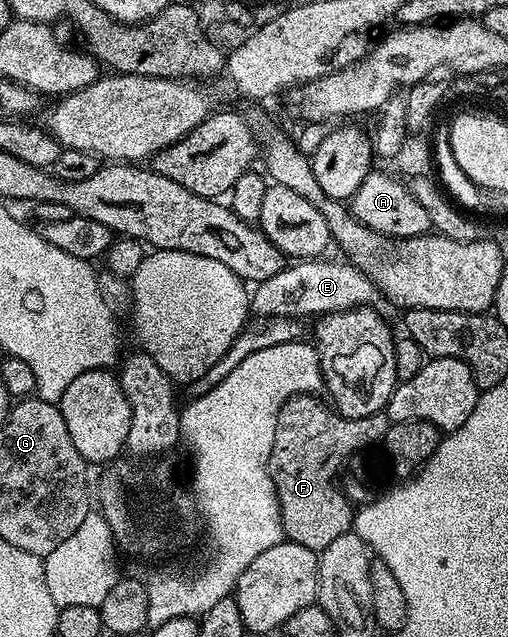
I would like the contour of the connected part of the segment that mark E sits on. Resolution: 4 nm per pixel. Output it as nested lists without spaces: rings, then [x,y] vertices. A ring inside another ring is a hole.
[[[316,258],[314,260],[301,260],[288,263],[280,272],[273,274],[273,278],[260,280],[254,285],[249,296],[249,308],[256,317],[260,316],[293,316],[304,318],[318,318],[324,312],[340,312],[350,308],[362,308],[372,303],[371,299],[377,296],[375,283],[363,273],[362,270],[346,258],[339,260],[327,260],[328,258]]]

